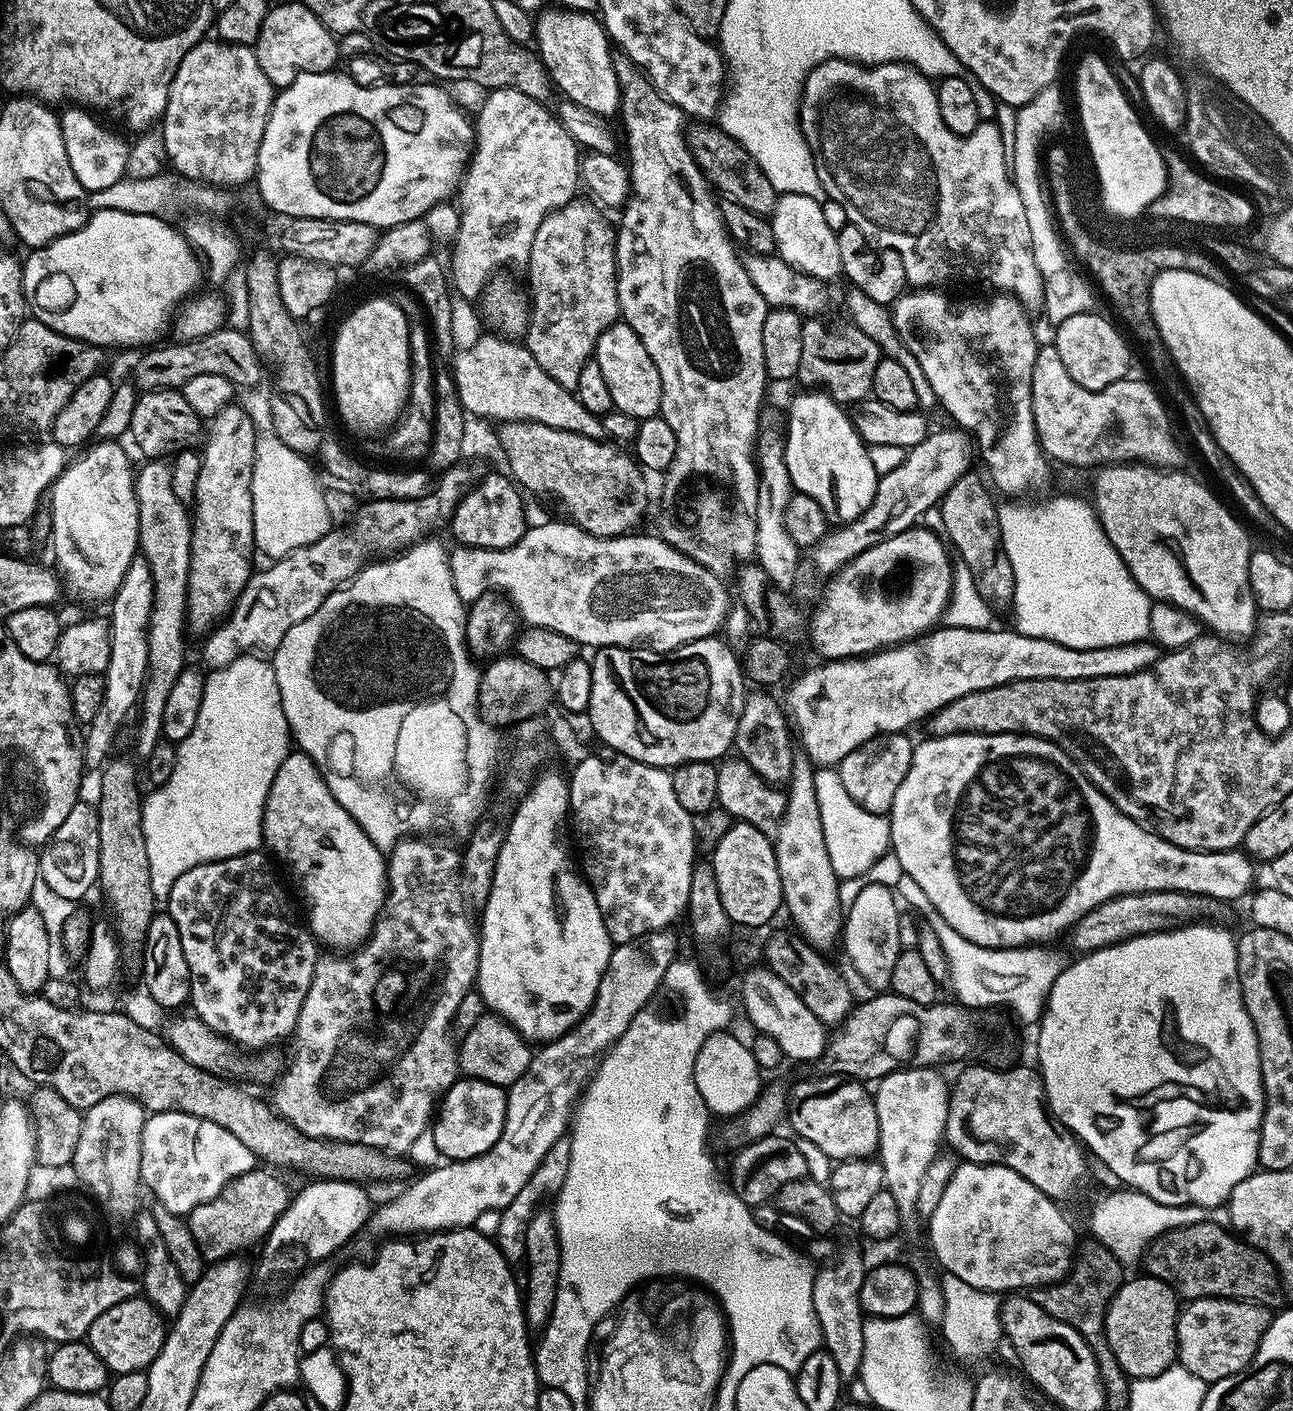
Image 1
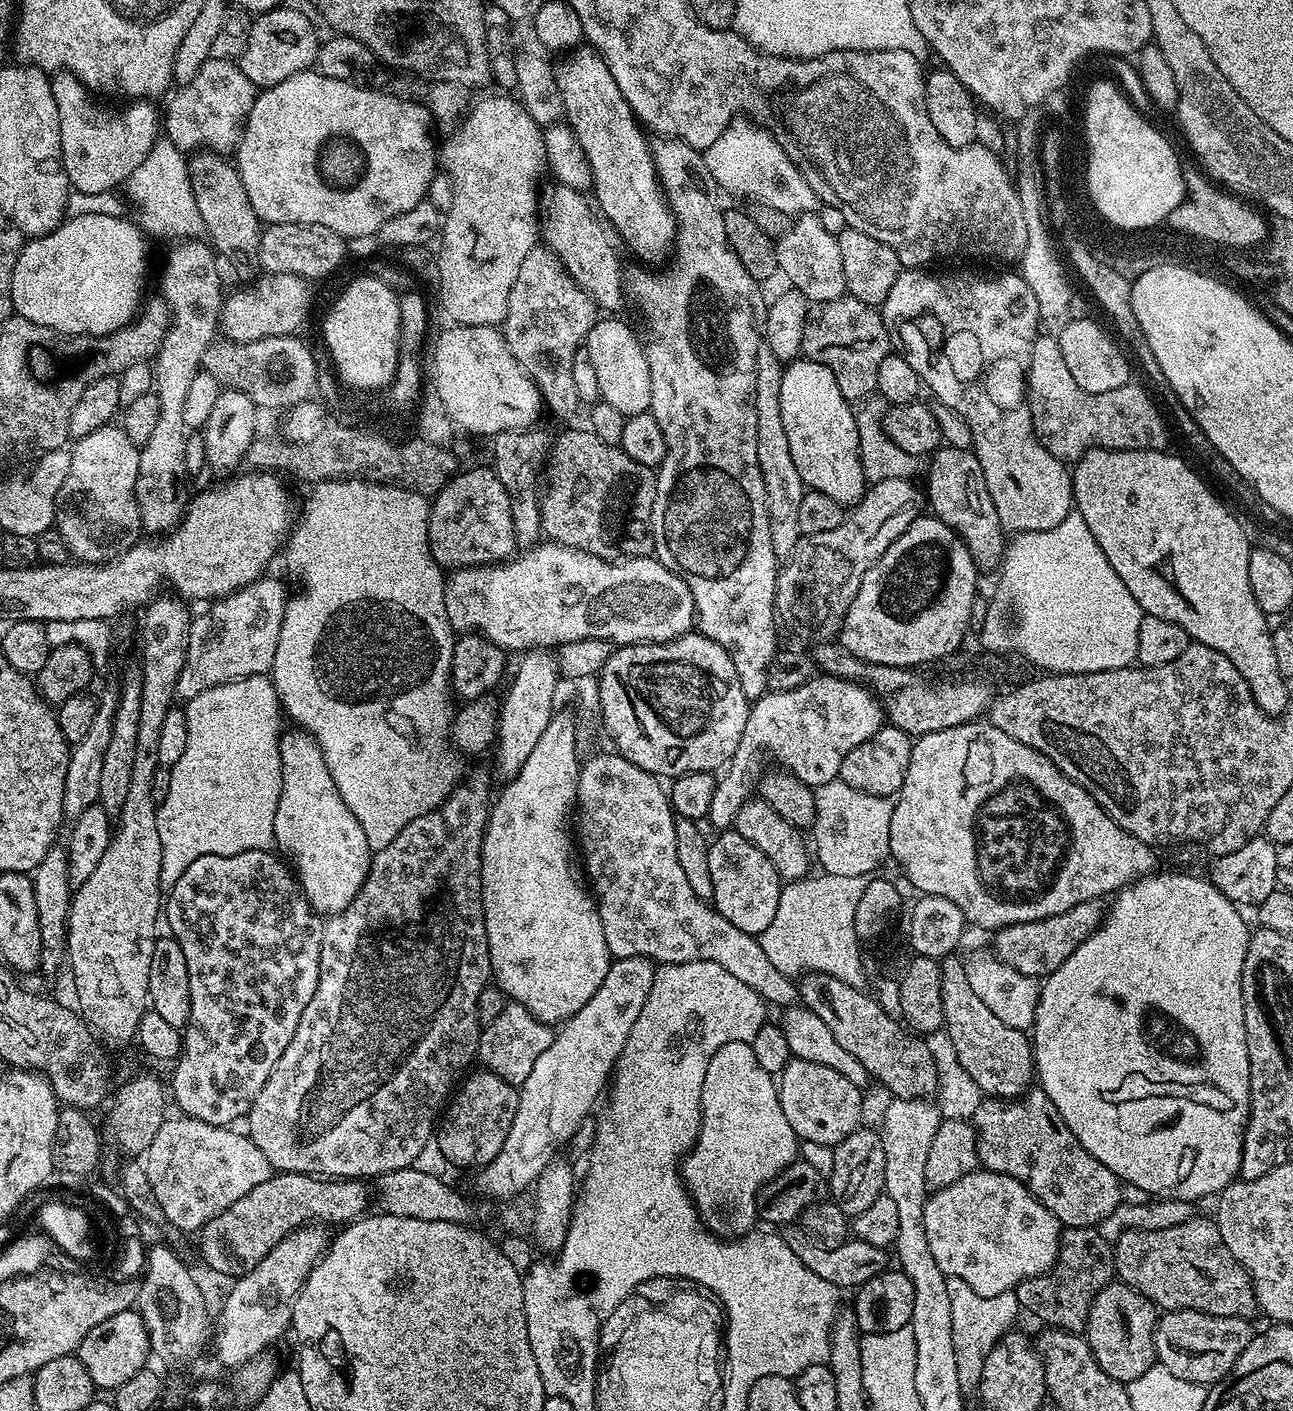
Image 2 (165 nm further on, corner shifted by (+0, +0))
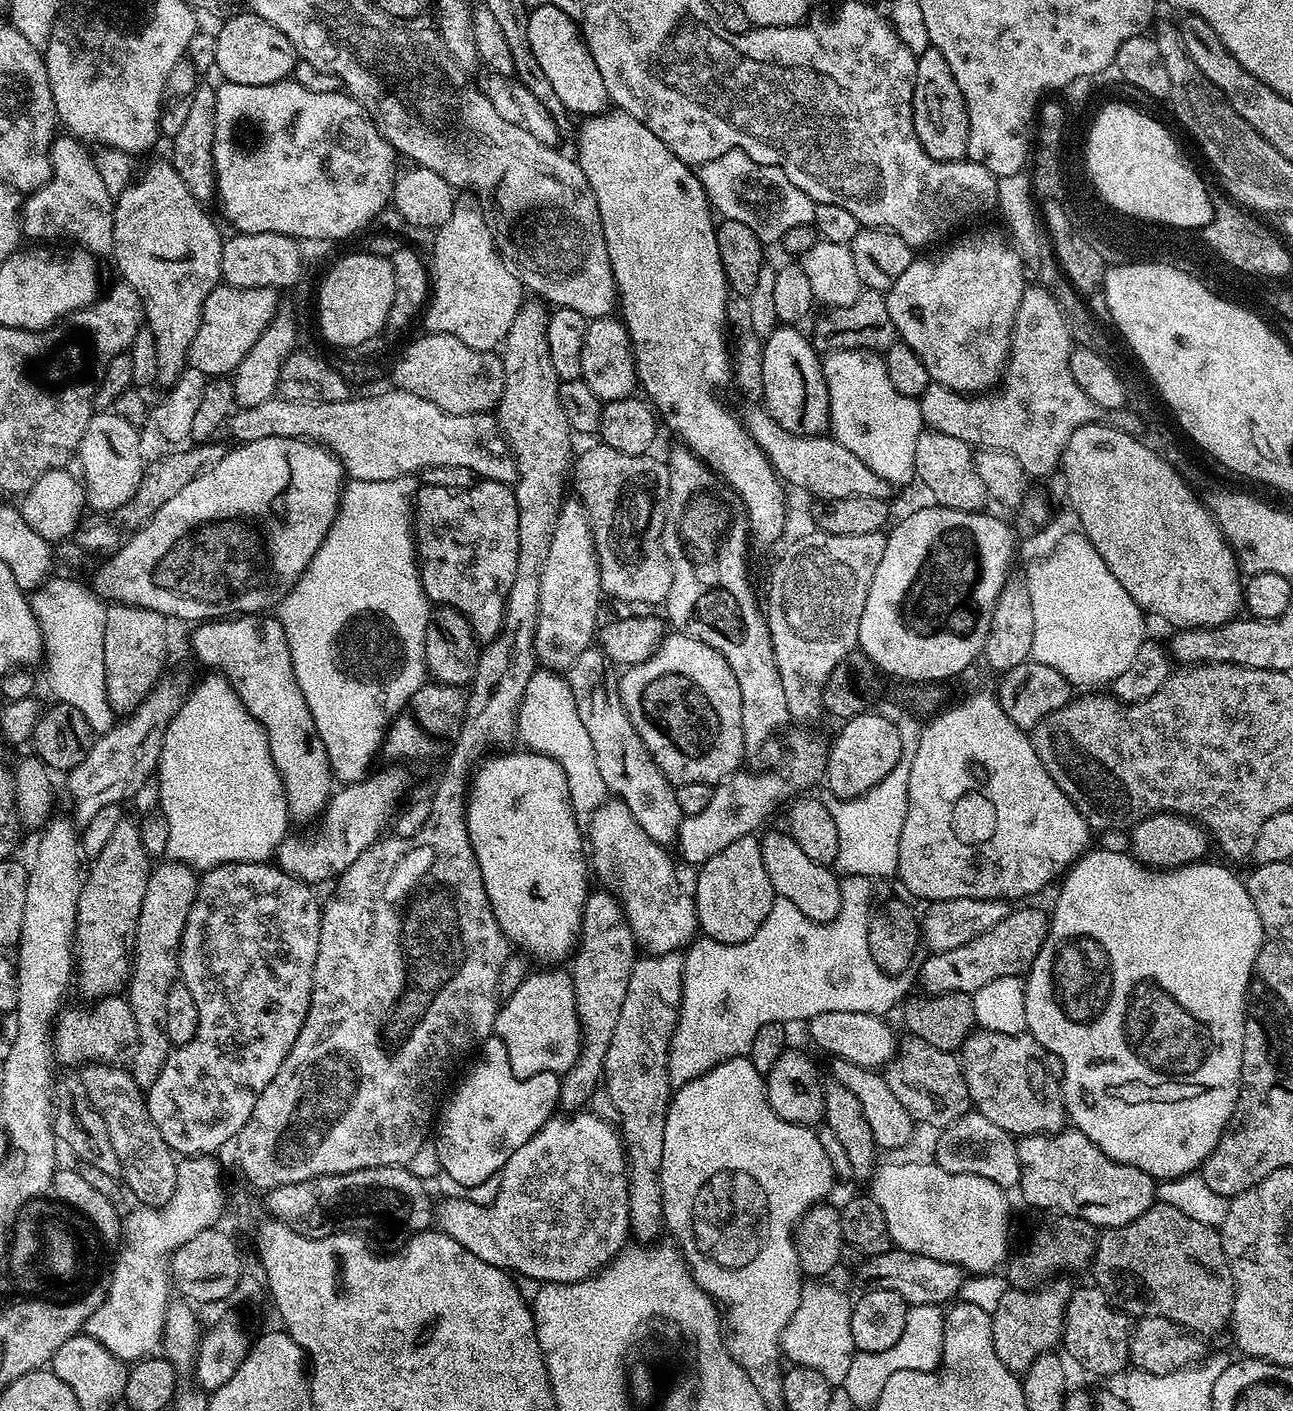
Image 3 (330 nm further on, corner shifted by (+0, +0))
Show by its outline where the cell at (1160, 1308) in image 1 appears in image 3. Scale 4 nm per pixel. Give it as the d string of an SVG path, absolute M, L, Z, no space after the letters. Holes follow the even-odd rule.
M1095 1286L1077 1287L1064 1305L1062 1348L1065 1348L1086 1371L1093 1372L1096 1376L1112 1376L1120 1371L1123 1373L1130 1364L1128 1359L1130 1320L1123 1311L1120 1313L1108 1301L1108 1294L1105 1289Z

